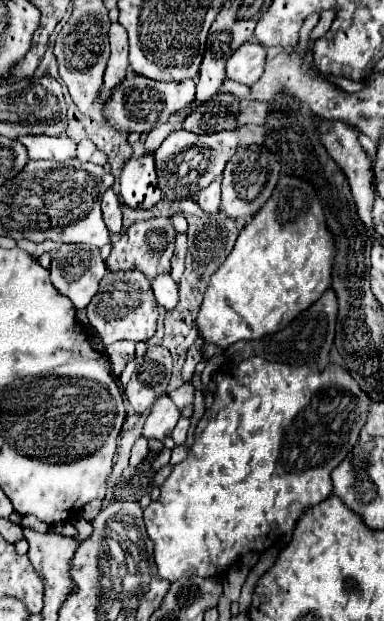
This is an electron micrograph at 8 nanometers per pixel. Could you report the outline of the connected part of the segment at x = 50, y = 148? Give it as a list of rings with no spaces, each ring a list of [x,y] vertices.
[[[26,135],[20,139],[22,145],[26,145],[30,159],[48,159],[62,163],[66,159],[76,157],[76,145],[72,145],[72,139],[62,137],[48,137],[48,135]]]

